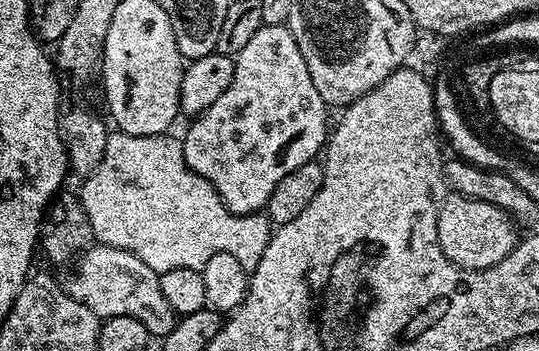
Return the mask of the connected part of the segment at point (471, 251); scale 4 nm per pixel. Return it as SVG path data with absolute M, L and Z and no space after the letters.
M449 194L439 206L438 245L454 265L462 269L490 269L502 261L518 242L517 224L498 205L478 201L474 197Z

